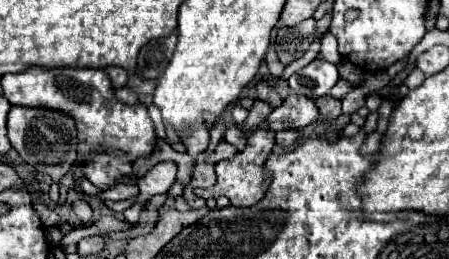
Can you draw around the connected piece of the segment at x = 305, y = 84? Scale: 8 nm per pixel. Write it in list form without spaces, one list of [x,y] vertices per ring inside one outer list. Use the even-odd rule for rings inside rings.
[[[313,60],[299,72],[295,72],[287,84],[295,94],[303,94],[309,98],[319,98],[323,94],[329,94],[329,90],[339,80],[337,66],[325,60]]]

